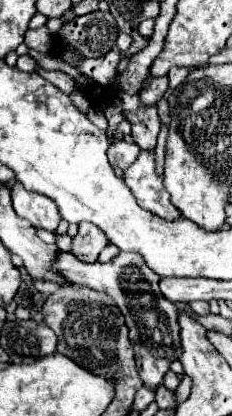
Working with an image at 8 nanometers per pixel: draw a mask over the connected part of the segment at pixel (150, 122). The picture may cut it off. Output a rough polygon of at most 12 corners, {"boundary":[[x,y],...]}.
{"boundary":[[139,95],[117,101],[141,151],[153,151],[159,135],[157,107]]}

